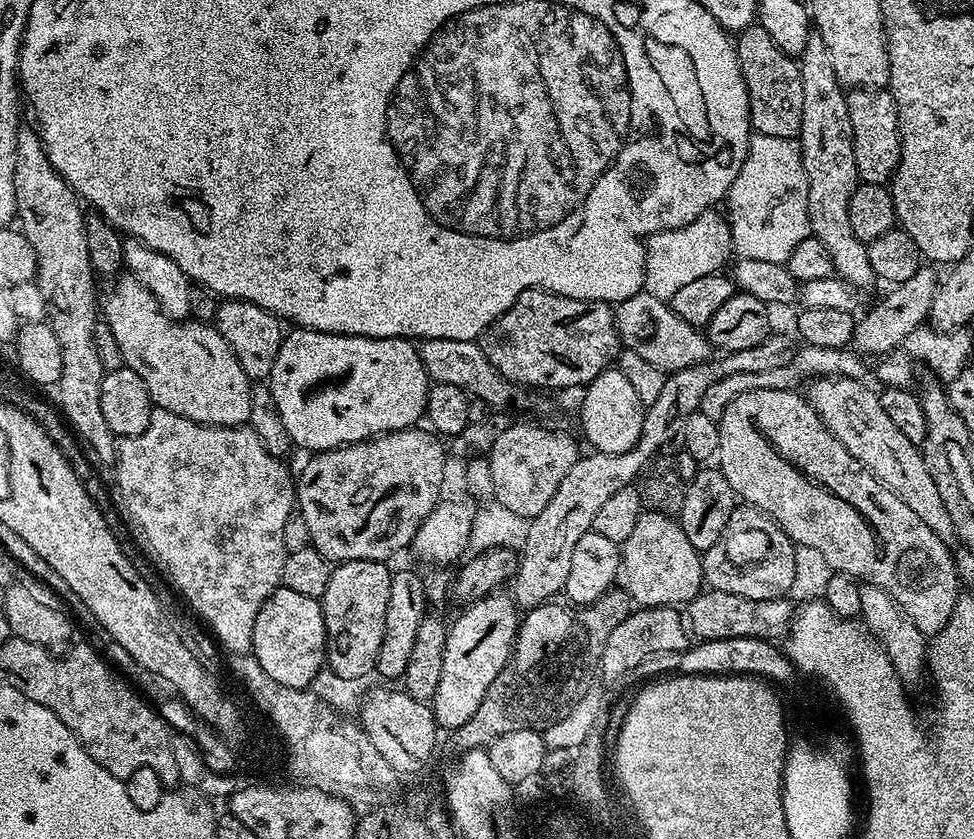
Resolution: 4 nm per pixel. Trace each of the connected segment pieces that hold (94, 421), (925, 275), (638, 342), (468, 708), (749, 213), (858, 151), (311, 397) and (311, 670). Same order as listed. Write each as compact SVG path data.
M23 127L17 134L14 166L14 198L16 199L16 220L18 231L30 242L36 255L36 289L42 294L50 312L50 323L54 334L58 334L58 342L62 346L62 364L64 373L58 385L60 391L59 411L63 419L70 425L73 433L89 449L93 448L100 456L111 457L114 452L114 437L110 426L102 414L100 405L100 383L106 371L106 365L100 361L100 352L96 349L96 320L98 324L98 308L92 305L92 276L94 269L88 253L88 228L84 224L82 201L76 195L76 189L64 181L54 170L48 158L43 137L35 130Z
M922 266L918 270L918 274L914 274L914 278L906 278L906 282L895 285L891 289L892 292L880 305L874 307L866 316L859 317L856 320L856 334L854 344L861 353L869 354L868 352L884 352L886 354L890 348L896 347L901 341L907 341L917 328L921 327L929 319L931 314L931 303L934 302L938 287L938 276L936 278L935 267Z
M642 290L637 295L619 301L615 305L614 314L621 345L627 351L641 355L646 362L653 363L666 374L707 363L711 359L712 347L707 335L686 319L676 315L669 303L654 298L649 292Z
M489 594L481 600L475 601L453 624L448 628L448 641L442 658L442 678L438 678L438 690L432 695L430 707L436 715L437 725L441 729L455 730L468 723L482 698L490 689L490 682L498 678L498 674L506 666L509 656L512 655L512 646L518 640L518 608L511 595Z
M759 134L753 135L748 141L748 153L742 162L742 170L738 170L738 178L734 178L734 182L730 186L728 195L726 197L726 205L728 204L728 212L726 211L726 219L732 225L732 246L735 255L739 259L746 258L762 258L762 262L778 262L782 265L787 265L788 258L794 246L798 246L798 242L802 242L809 234L808 227L808 210L806 207L806 184L802 179L801 165L794 162L792 164L792 156L794 160L794 144L792 140L786 138L774 138L773 136L761 136Z
M856 86L847 93L850 123L853 126L854 162L859 179L866 184L891 181L900 154L900 123L896 117L896 103L890 98L876 100L877 89Z
M299 326L291 330L293 332L289 336L287 333L281 339L266 383L272 391L282 426L286 426L286 434L295 447L297 444L300 448L309 448L307 451L315 454L421 423L428 401L430 377L424 368L419 347L411 339L343 336L337 332L319 332Z
M283 586L275 588L258 610L250 653L258 660L258 666L282 686L307 689L326 664L324 615L319 599Z

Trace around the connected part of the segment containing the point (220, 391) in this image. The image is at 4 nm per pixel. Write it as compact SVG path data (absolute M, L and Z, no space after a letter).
M135 278L120 280L104 296L102 320L108 323L108 332L124 355L123 363L146 386L153 405L165 408L179 416L185 416L200 424L217 424L223 428L244 426L252 419L252 390L248 376L242 370L240 360L230 350L226 338L211 323L195 318L173 318L161 308L159 302Z

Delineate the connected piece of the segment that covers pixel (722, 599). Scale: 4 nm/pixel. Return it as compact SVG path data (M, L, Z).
M704 590L700 595L688 601L686 624L697 641L741 636L776 642L792 627L794 608L792 612L790 601L791 599L788 598L755 600L754 598L742 598L738 594L726 594L722 590Z

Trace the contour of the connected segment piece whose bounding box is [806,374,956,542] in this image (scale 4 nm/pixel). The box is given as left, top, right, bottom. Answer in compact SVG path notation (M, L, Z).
M822 374L813 380L815 381L809 386L808 392L806 391L809 405L819 414L826 427L846 446L847 452L867 468L873 476L878 477L887 486L889 492L898 494L904 507L911 510L912 515L919 518L928 529L934 530L938 538L946 542L951 541L956 535L954 522L950 522L946 502L942 502L942 494L938 494L938 486L934 486L934 478L930 478L930 470L924 461L923 451L913 440L906 438L906 434L902 434L902 430L898 430L894 422L890 422L890 416L886 414L886 410L882 409L879 393L876 390L870 390L863 381L848 377L832 377Z

